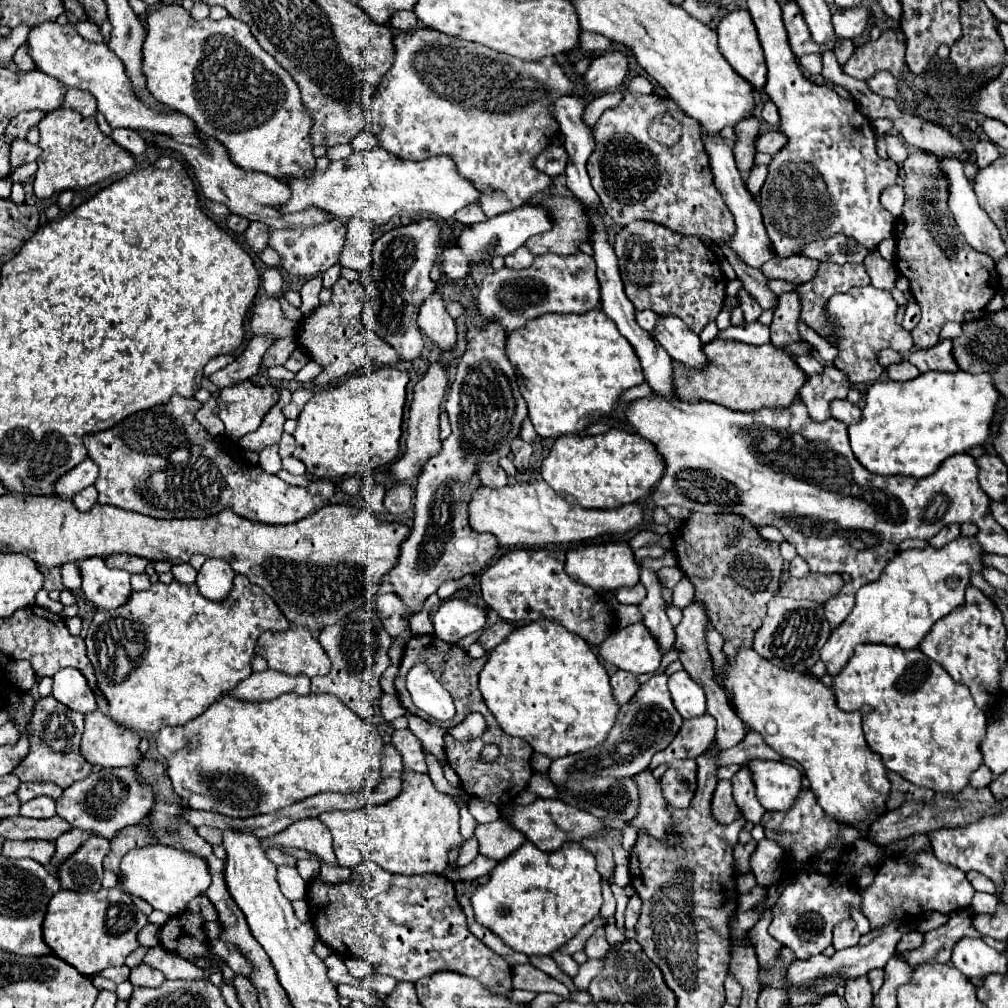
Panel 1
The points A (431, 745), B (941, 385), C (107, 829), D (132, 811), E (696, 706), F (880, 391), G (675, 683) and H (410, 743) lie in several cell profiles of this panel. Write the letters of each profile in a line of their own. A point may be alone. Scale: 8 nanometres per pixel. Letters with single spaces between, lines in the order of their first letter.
A
B F
C D
E G
H

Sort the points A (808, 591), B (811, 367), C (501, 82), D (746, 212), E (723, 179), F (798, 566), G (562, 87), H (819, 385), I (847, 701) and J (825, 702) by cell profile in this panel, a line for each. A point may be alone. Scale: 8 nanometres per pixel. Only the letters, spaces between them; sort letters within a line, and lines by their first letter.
A
B
C G
D E
F
H
I
J

